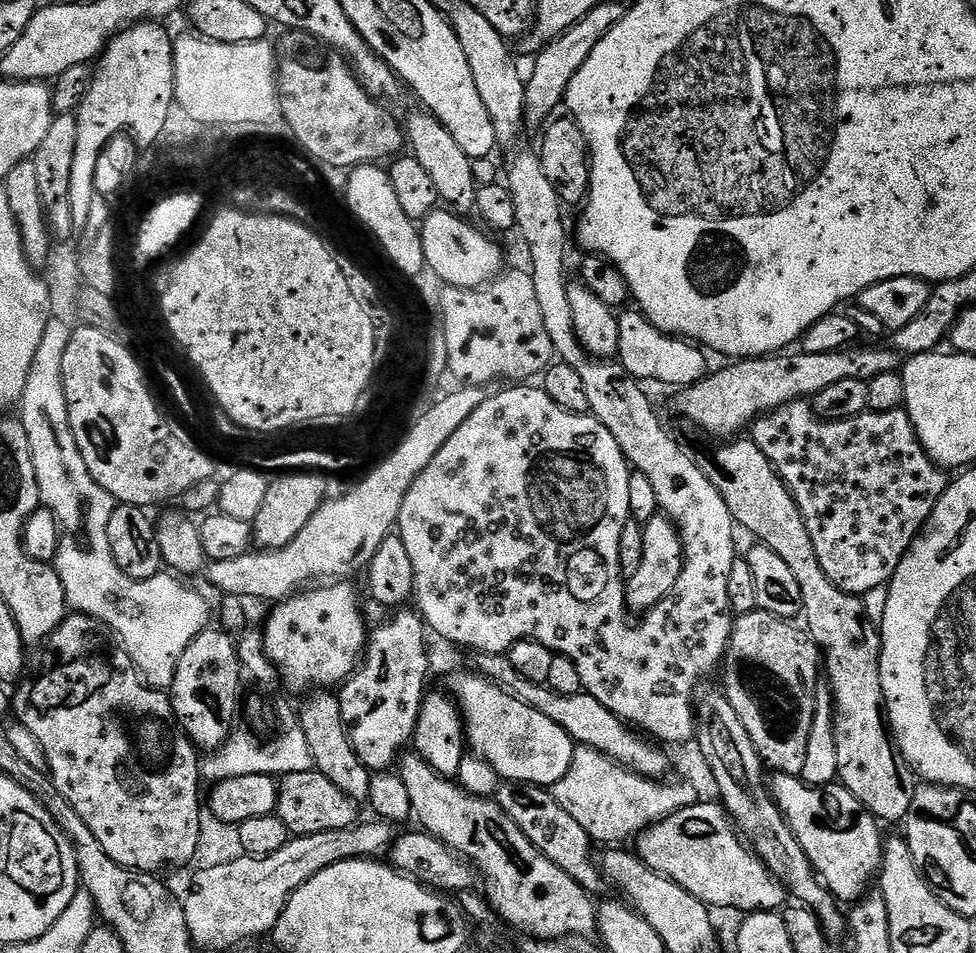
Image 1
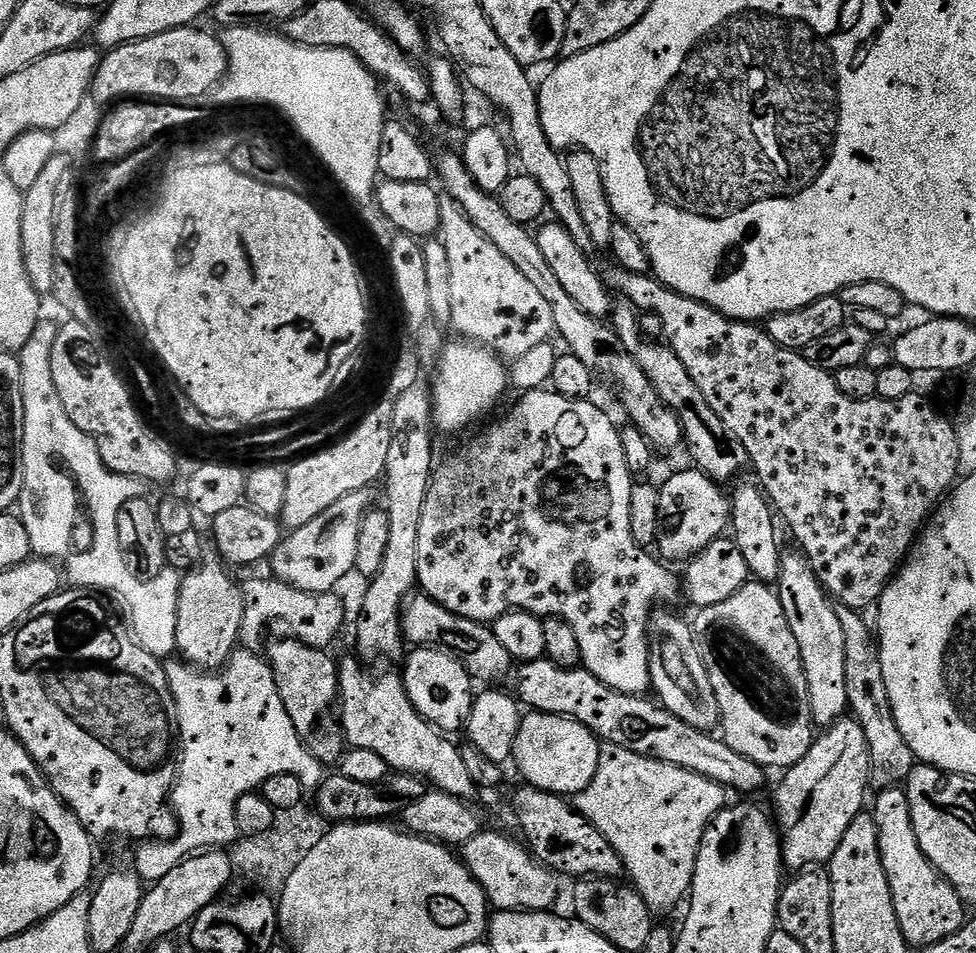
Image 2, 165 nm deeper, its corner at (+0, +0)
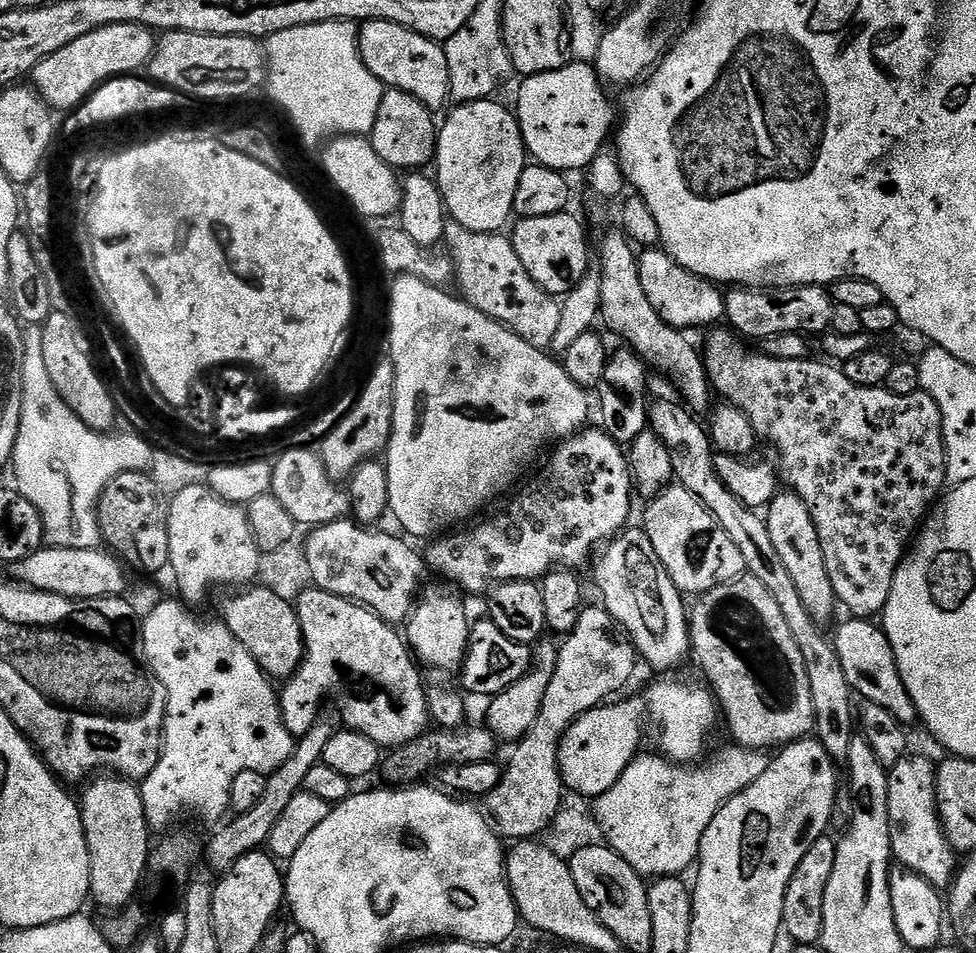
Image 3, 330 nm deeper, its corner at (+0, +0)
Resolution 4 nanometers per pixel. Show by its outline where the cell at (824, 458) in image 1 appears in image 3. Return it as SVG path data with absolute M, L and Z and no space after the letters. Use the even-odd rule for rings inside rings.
M724 326L713 327L708 333L710 334L704 348L702 344L702 355L709 385L721 401L733 404L739 412L746 414L746 418L750 418L750 426L754 426L757 437L763 443L765 440L776 451L774 463L778 469L779 483L787 491L798 494L802 502L806 502L806 510L810 510L810 518L814 518L818 538L822 538L822 555L826 557L826 574L830 574L830 586L834 586L834 594L839 607L849 608L852 611L849 613L856 618L872 618L875 617L875 612L876 615L883 613L890 594L890 586L894 582L894 574L901 560L909 551L922 521L946 488L946 452L942 434L942 414L938 410L938 402L934 402L934 398L930 398L930 394L926 394L923 390L914 394L890 394L890 390L882 386L879 388L854 386L854 382L846 378L844 371L832 362L819 364L815 358L783 360L768 356L763 350L748 352L749 345L735 332Z

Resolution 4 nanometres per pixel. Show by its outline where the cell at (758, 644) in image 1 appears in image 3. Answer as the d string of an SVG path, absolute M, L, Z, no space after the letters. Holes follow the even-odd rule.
M745 574L722 586L714 586L714 590L703 593L697 600L700 601L690 608L691 655L694 660L696 656L704 671L703 679L722 713L722 720L728 723L729 734L736 739L733 741L742 748L776 750L811 737L816 723L806 662L802 662L802 653L790 635L790 626L786 626L786 618L782 618L782 610L770 590L758 578Z

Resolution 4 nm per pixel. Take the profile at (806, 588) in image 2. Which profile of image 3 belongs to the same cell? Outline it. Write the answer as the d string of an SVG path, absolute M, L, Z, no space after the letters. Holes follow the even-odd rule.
M787 490L777 491L776 497L766 506L766 519L770 530L770 542L774 542L774 550L782 557L786 571L794 581L798 595L802 597L802 606L810 610L810 618L824 626L835 612L838 612L838 601L834 594L834 586L830 586L830 574L826 574L826 557L822 555L822 538L818 538L818 530L814 526L814 518L810 518L810 510L806 510L806 502L798 498L798 494Z

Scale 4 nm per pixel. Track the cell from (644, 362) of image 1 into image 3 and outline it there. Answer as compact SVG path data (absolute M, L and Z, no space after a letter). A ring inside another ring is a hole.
M645 249L638 257L638 276L642 290L650 301L650 306L658 316L673 328L681 329L682 322L697 322L700 326L712 326L724 317L723 291L712 281L693 275L682 267L663 249Z

